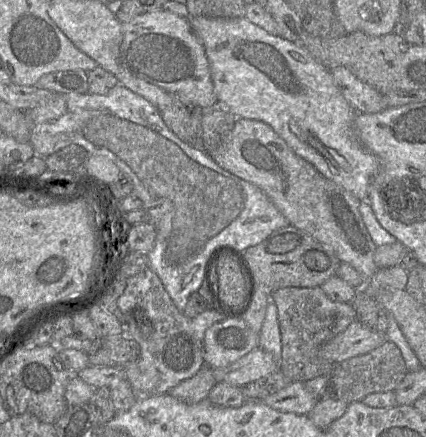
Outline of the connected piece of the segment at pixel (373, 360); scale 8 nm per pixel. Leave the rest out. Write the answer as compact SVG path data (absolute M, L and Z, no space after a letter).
M385 341L367 354L355 356L335 364L324 390L324 397L342 400L346 403L361 402L372 393L394 391L407 374L405 360L400 349L390 341Z

